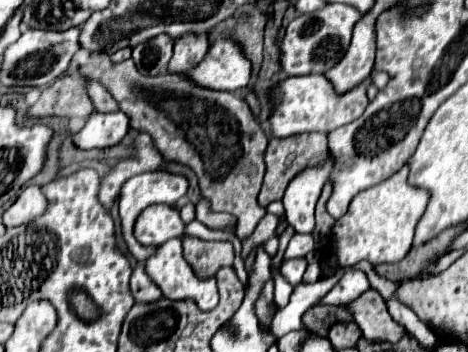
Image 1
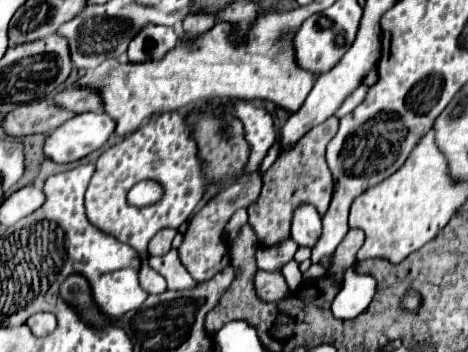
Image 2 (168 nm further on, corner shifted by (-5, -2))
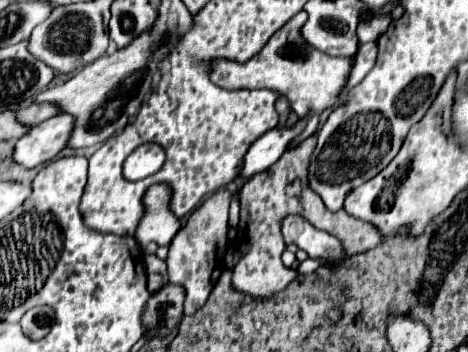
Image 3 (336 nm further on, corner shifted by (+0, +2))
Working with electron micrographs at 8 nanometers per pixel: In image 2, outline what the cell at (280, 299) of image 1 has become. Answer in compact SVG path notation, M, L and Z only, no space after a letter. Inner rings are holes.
M291 239L279 243L277 247L271 247L271 249L259 247L259 249L255 251L257 267L259 267L259 269L265 269L265 271L277 271L277 269L281 269L287 261L293 259L297 247L299 247L299 245L297 245L295 241L291 241Z

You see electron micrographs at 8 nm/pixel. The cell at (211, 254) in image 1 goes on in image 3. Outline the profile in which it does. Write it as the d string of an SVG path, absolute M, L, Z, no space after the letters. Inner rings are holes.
M228 189L216 191L208 197L202 207L198 207L186 221L186 225L174 235L170 243L170 251L166 257L166 265L170 271L168 281L180 283L186 289L186 303L184 313L194 315L206 301L214 287L214 281L224 271L224 255L228 247L228 209L230 209L232 193Z

